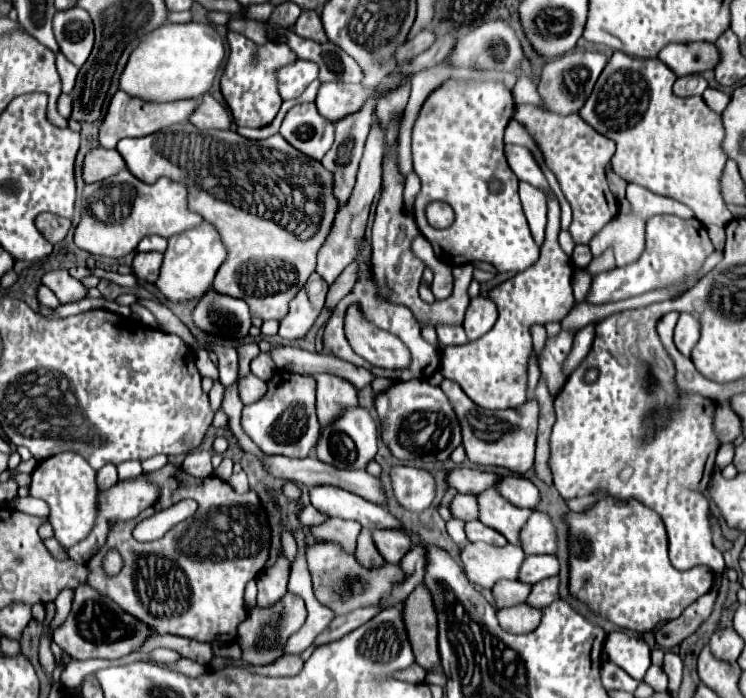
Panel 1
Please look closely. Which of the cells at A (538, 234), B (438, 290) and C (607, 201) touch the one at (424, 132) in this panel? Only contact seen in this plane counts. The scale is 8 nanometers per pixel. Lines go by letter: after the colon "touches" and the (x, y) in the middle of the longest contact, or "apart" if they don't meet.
A: touches (525, 216)
B: touches (434, 251)
C: touches (514, 111)

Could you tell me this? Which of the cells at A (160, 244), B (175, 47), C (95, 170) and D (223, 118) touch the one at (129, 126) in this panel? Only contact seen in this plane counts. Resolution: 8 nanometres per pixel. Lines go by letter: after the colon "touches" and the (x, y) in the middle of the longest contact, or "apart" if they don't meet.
A: apart
B: touches (155, 101)
C: touches (106, 148)
D: touches (193, 112)

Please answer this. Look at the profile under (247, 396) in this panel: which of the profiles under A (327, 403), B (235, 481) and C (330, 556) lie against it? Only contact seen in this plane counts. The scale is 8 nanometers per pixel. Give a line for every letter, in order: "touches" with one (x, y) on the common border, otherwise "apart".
A: apart
B: apart
C: apart

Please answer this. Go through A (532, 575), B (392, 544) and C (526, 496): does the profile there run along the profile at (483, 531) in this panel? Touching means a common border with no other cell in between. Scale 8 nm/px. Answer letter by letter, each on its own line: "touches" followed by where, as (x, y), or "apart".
A: apart
B: apart
C: apart

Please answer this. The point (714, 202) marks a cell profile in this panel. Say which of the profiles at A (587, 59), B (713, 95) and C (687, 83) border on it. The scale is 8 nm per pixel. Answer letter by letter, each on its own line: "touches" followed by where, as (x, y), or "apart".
A: touches (594, 84)
B: touches (709, 106)
C: touches (681, 96)

